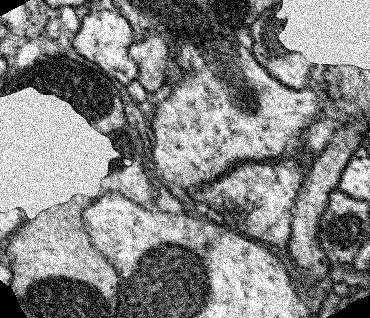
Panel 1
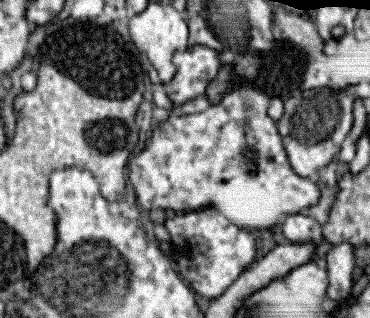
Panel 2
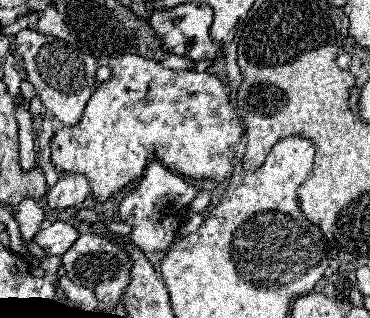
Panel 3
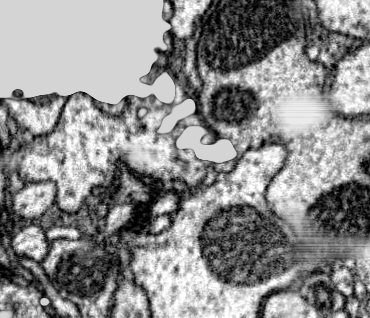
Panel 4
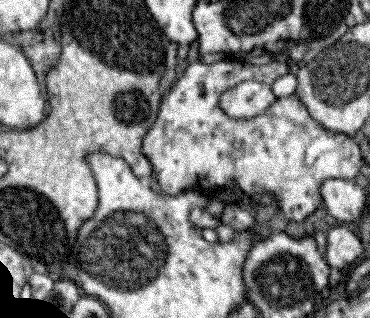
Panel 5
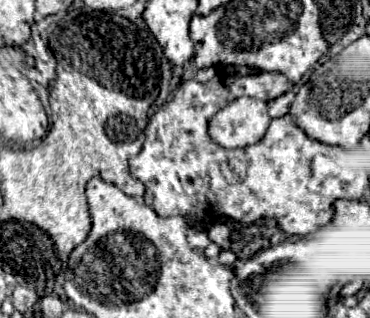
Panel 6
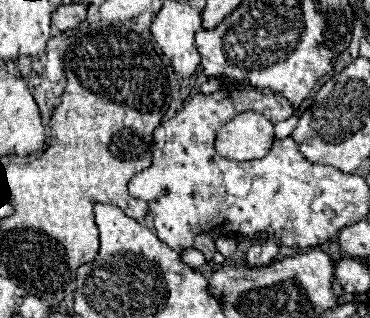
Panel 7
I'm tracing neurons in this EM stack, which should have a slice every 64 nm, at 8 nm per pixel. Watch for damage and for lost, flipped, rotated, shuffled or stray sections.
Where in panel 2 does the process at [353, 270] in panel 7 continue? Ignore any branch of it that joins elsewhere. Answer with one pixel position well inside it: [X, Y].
[308, 285]

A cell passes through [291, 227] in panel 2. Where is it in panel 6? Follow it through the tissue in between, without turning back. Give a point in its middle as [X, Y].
[354, 219]

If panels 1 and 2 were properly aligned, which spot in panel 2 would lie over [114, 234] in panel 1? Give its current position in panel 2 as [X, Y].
[67, 206]

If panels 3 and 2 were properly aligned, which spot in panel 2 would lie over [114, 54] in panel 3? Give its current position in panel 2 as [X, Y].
[264, 94]

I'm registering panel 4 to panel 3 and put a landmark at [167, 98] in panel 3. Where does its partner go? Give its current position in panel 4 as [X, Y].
[131, 100]

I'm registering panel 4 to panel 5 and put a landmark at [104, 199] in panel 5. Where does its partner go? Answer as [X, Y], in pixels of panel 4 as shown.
[261, 198]

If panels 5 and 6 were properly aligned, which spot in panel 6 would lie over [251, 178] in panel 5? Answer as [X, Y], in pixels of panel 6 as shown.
[254, 201]

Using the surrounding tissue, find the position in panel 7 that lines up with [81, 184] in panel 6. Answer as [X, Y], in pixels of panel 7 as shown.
[85, 196]

